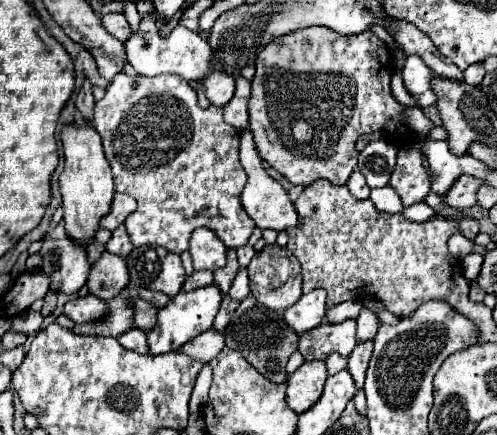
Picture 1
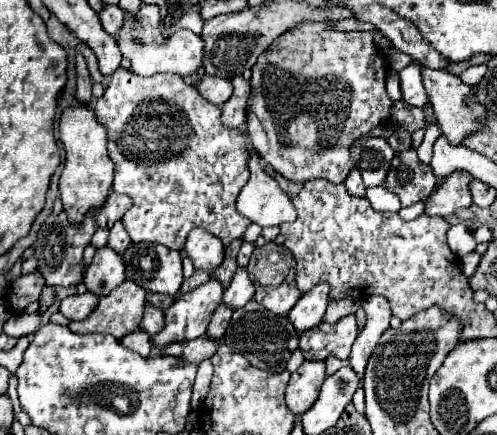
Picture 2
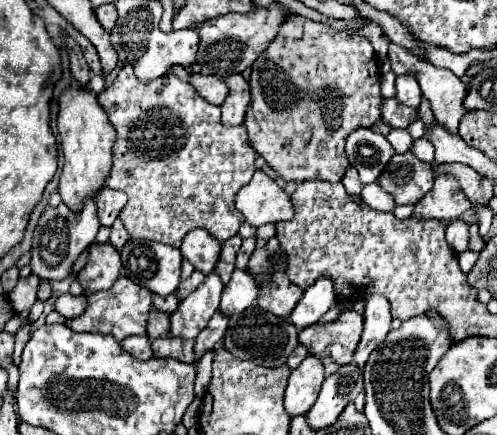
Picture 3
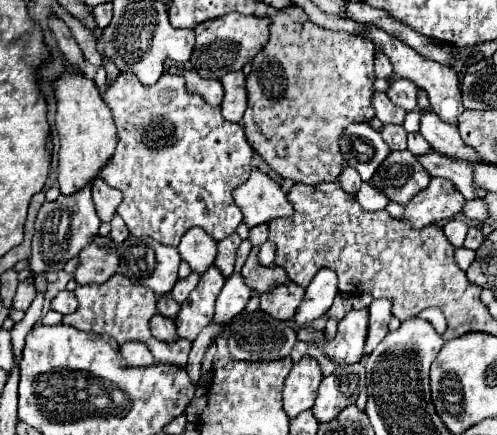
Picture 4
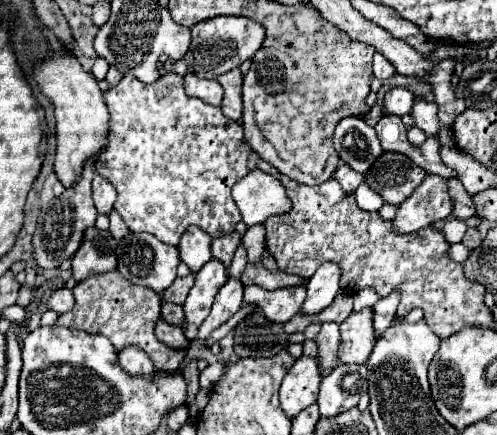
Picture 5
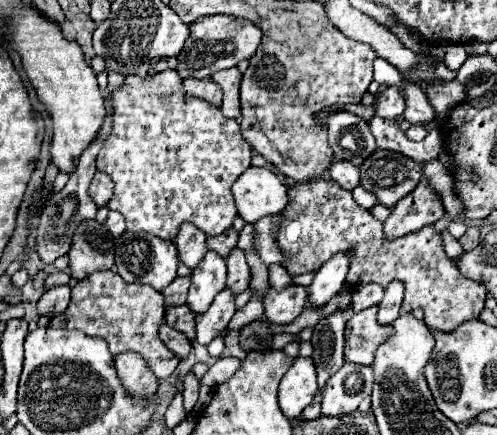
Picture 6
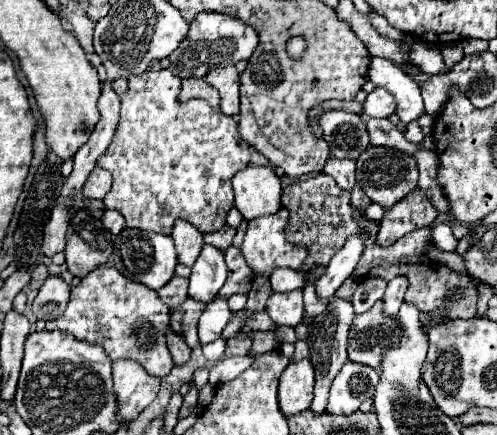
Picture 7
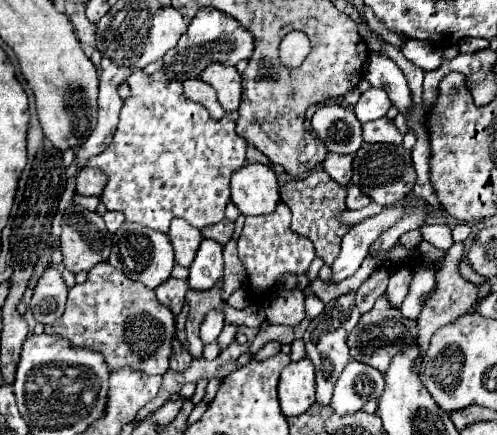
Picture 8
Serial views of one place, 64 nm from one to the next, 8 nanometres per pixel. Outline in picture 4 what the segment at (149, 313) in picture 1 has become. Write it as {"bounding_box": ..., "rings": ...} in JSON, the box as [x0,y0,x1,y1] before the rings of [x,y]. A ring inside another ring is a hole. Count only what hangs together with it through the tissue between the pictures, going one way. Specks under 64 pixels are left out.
{"bounding_box":[150,312,180,342],"rings":[[[158,312],[150,320],[150,330],[152,330],[152,336],[162,340],[162,342],[176,342],[176,340],[180,340],[180,336],[176,336],[176,324],[172,320],[164,318]]]}

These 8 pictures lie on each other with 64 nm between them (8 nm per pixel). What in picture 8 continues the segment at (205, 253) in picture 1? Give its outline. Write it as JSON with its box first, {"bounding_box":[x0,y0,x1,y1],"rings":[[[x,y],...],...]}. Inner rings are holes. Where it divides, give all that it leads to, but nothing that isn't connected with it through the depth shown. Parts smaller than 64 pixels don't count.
{"bounding_box":[168,218,202,266],"rings":[[[174,218],[172,224],[170,224],[170,232],[168,232],[170,240],[172,240],[172,248],[174,248],[174,258],[176,258],[176,264],[180,266],[190,266],[194,256],[196,256],[196,250],[202,242],[202,234],[198,228],[190,226],[186,220],[182,218]]]}

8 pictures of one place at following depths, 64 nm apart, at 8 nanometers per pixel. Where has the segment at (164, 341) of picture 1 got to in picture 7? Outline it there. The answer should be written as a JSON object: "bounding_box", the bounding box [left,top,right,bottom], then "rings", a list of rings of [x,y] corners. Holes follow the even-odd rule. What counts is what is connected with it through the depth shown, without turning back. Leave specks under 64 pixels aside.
{"bounding_box":[188,244,226,302],"rings":[[[204,244],[196,264],[192,266],[188,294],[200,302],[210,302],[224,286],[224,280],[226,280],[224,254],[218,248],[210,248],[208,244]]]}

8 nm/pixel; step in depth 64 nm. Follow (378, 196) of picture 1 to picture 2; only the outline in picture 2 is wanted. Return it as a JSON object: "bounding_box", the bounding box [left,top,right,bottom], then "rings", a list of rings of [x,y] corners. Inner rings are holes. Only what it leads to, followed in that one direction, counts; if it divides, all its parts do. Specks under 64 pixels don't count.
{"bounding_box":[366,186,400,212],"rings":[[[374,186],[366,190],[366,200],[370,206],[378,212],[398,212],[400,210],[400,200],[394,192],[386,190],[384,186]]]}

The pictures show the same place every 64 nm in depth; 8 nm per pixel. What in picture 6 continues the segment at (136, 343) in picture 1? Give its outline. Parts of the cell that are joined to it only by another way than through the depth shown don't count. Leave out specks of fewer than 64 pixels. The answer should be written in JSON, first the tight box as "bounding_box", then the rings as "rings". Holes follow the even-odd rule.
{"bounding_box":[116,354,158,400],"rings":[[[120,354],[116,358],[116,372],[124,384],[124,390],[138,400],[148,400],[148,396],[154,396],[158,390],[158,378],[148,370],[140,354]]]}

